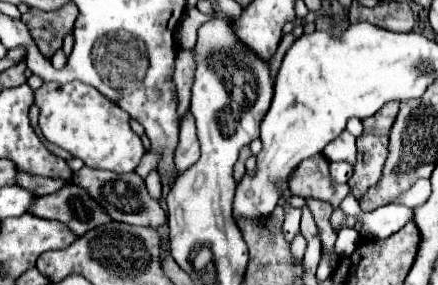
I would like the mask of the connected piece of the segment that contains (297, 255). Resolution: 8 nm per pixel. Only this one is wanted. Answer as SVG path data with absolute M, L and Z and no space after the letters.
M297 234L297 238L295 238L293 242L291 242L291 254L293 254L293 264L301 262L303 254L305 254L305 246L307 246L307 242L305 242L303 234Z

